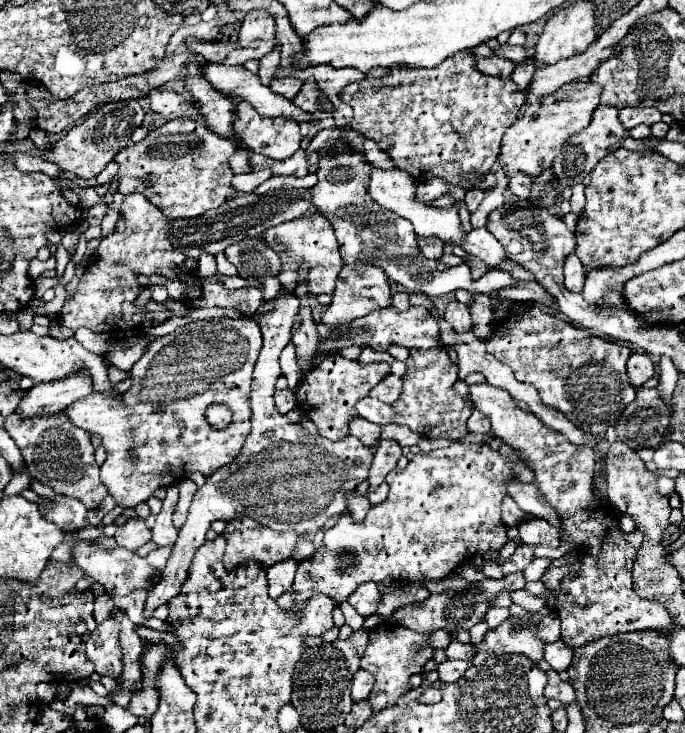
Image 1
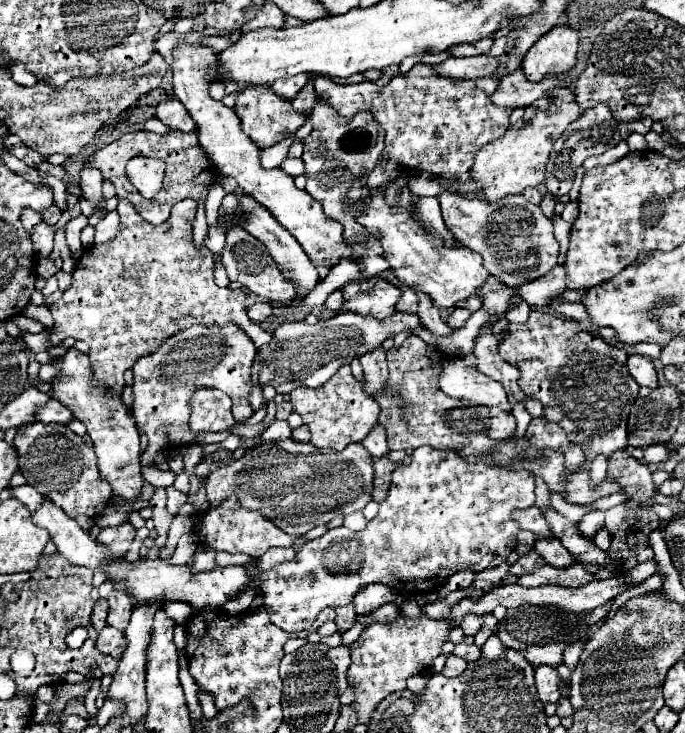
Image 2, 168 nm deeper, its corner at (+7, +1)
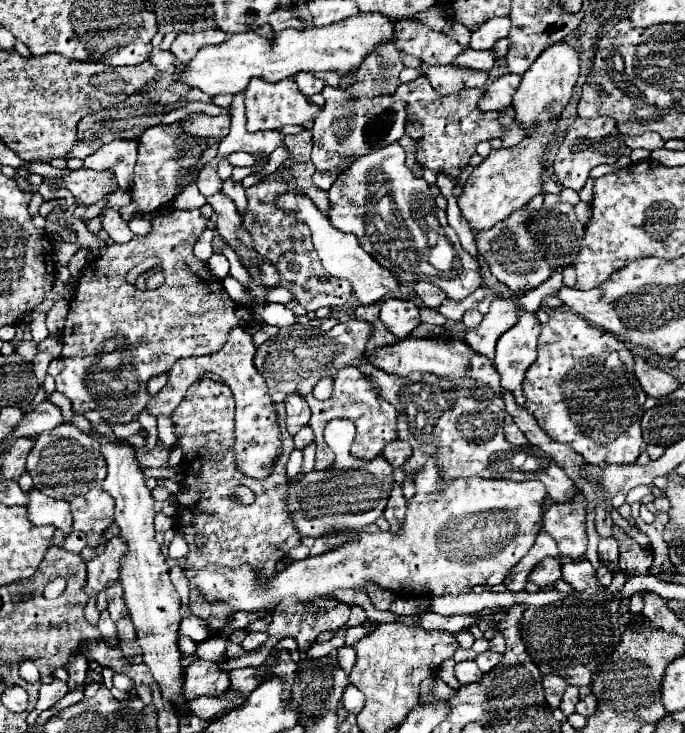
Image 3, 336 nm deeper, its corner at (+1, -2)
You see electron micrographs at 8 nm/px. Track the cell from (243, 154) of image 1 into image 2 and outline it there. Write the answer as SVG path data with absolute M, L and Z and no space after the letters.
M179 42L173 50L173 92L175 98L179 98L191 118L197 124L197 136L199 146L203 152L213 160L213 164L221 170L221 174L231 176L237 180L239 188L253 196L259 204L263 204L277 220L283 224L303 246L307 256L315 260L315 266L319 268L319 276L325 278L329 274L329 268L335 266L341 258L349 258L351 250L343 242L341 234L343 228L339 222L327 218L323 214L323 208L317 200L311 200L305 190L299 190L293 184L293 176L285 174L281 168L275 168L271 172L263 170L259 164L259 148L255 142L241 130L239 116L235 116L233 108L227 108L221 100L215 100L209 96L209 88L217 78L217 64L215 64L215 52L211 48L203 48L201 44L185 44Z

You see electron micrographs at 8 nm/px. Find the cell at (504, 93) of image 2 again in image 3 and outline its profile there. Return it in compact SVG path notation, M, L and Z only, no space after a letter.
M501 75L497 81L493 81L489 87L485 87L481 101L477 103L481 111L501 111L511 107L511 99L521 83L519 75Z

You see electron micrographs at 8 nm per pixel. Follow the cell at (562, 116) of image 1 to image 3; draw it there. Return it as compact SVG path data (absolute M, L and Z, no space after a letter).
M559 121L541 123L537 135L527 135L517 147L511 149L493 149L491 155L473 169L469 175L463 193L459 195L459 209L463 219L469 223L471 231L487 231L495 223L507 219L513 211L525 207L533 195L541 193L541 173L543 173L543 155L549 149L549 141L557 135Z

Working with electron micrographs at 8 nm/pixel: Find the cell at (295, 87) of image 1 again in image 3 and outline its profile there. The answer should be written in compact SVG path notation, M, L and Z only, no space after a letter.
M305 73L305 75L295 75L295 81L297 81L297 87L299 91L309 99L311 95L315 93L321 93L321 89L325 87L325 81L315 77L313 73Z

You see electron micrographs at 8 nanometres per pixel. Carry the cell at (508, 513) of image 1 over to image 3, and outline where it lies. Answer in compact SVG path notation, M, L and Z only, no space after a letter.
M577 491L573 505L555 503L545 511L543 529L553 535L559 547L559 555L571 561L579 561L587 551L587 525L583 493Z

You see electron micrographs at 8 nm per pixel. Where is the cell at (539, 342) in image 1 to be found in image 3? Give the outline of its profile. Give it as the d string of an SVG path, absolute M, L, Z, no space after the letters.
M555 309L549 315L549 323L541 327L537 361L525 373L525 399L527 409L537 419L539 427L559 443L571 445L589 465L607 467L611 463L631 465L641 455L643 437L641 437L641 417L643 403L647 395L633 373L633 355L631 351L607 331L601 331L581 319L573 311Z

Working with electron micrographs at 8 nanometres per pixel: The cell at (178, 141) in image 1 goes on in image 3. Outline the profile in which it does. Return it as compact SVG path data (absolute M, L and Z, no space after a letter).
M75 169L69 175L61 177L61 179L43 179L47 185L61 185L63 189L67 189L77 205L93 205L97 203L101 197L105 197L109 191L113 191L113 173L111 171L91 171L91 169Z

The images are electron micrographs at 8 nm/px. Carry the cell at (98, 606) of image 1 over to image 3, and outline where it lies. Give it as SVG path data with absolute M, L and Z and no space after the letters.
M107 611L101 613L97 627L99 627L99 631L101 631L101 637L103 637L109 645L115 647L115 645L117 645L117 629L115 629L115 623L111 621L111 617L109 617Z

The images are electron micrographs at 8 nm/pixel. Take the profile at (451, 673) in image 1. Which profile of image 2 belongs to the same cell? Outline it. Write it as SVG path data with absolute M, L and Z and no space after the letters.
M447 656L447 660L445 660L445 668L443 668L443 676L447 676L447 678L455 678L455 676L459 676L459 674L463 674L463 670L465 670L465 666L467 666L467 662L463 660L463 658L457 658L457 656Z

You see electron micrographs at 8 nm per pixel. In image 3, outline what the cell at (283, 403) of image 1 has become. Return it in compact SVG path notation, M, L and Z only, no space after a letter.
M293 393L293 395L287 395L285 407L287 407L287 431L295 435L303 425L309 423L309 417L311 417L309 405L301 395Z

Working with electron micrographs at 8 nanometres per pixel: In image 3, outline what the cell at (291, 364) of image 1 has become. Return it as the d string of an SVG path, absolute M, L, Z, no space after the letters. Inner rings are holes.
M173 209L167 215L159 215L153 221L153 231L149 235L133 237L125 245L115 243L107 247L105 255L87 263L83 275L77 281L77 291L75 297L71 299L71 309L63 327L61 359L65 363L65 369L55 377L57 391L63 393L73 403L75 413L83 415L85 411L97 411L109 425L131 423L149 403L147 383L151 377L167 373L177 359L185 359L191 355L209 355L219 351L227 343L229 331L235 325L241 325L241 319L235 315L235 301L227 295L221 281L217 281L211 275L209 265L193 255L193 245L197 237L205 231L205 225L207 219L199 213L199 209L191 211ZM149 257L161 259L161 271L165 275L165 283L155 291L149 289L139 291L135 285L129 285L125 277L129 269L133 269L135 265L143 263ZM107 343L111 343L111 351L103 347ZM103 355L107 359L103 359ZM99 365L107 365L107 369ZM73 369L75 377L71 377Z

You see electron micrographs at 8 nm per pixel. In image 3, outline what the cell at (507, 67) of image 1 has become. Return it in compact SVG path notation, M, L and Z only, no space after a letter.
M455 65L445 67L427 67L425 77L429 79L431 87L439 95L451 95L465 87L479 87L483 89L487 85L487 71L475 71L475 69L461 69Z

